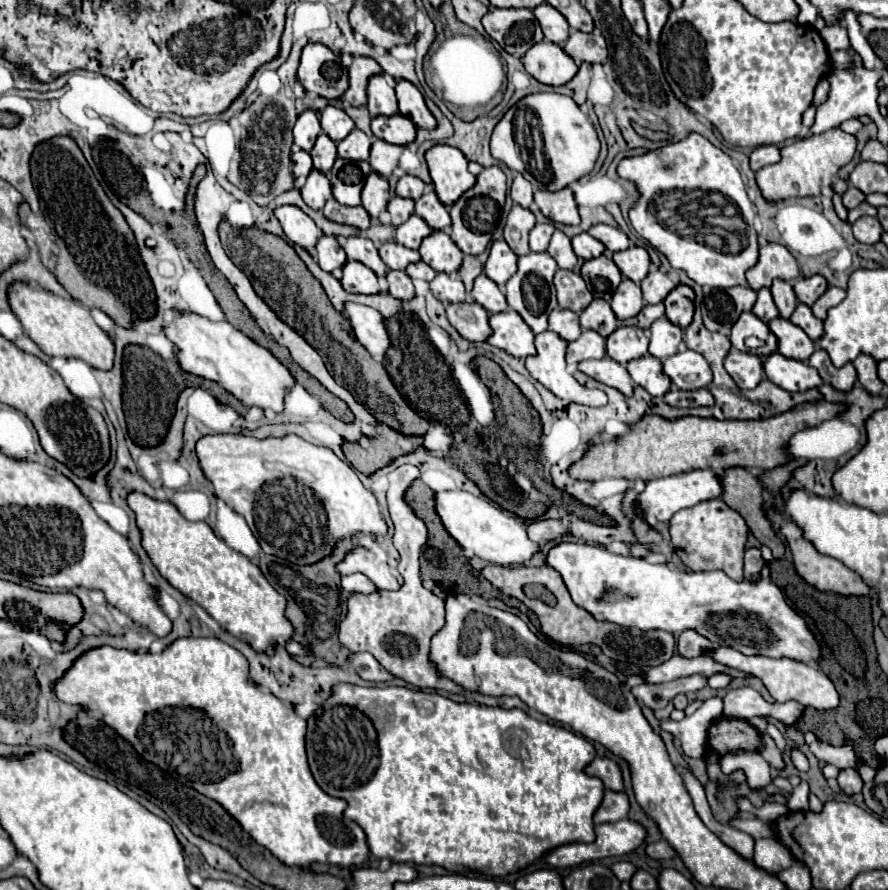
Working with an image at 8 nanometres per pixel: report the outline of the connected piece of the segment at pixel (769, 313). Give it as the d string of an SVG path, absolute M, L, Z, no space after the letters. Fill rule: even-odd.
M760 289L760 291L758 291L758 301L756 301L752 313L754 313L756 317L760 317L764 323L770 323L772 319L780 317L780 311L778 311L778 307L776 307L774 301L772 301L770 289Z

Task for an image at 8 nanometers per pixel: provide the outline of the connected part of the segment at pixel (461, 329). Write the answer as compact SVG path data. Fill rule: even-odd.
M450 303L446 305L448 321L452 327L472 343L484 343L492 335L488 323L488 311L478 303Z

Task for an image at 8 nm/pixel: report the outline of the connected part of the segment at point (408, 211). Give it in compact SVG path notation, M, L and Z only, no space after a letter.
M392 197L392 201L388 203L388 211L392 217L392 225L398 227L404 221L408 221L408 217L414 213L414 201L404 197Z

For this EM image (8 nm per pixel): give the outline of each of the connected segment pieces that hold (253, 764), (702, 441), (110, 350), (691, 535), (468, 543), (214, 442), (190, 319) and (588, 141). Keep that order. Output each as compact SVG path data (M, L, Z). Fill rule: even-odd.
M188 637L188 639L178 639L176 643L172 643L164 653L132 653L126 649L114 649L114 647L98 647L88 651L86 655L82 655L80 659L76 659L76 663L70 667L70 671L56 683L56 695L60 701L64 703L72 703L72 705L84 705L88 711L92 713L102 713L102 721L106 725L110 725L114 731L118 731L126 741L130 741L136 751L140 753L140 757L144 757L146 761L156 763L160 769L168 771L172 777L180 777L180 783L194 787L196 791L200 791L202 795L206 795L208 799L218 801L242 827L244 831L262 847L266 847L274 857L278 857L284 865L288 867L304 867L304 865L312 865L312 863L322 863L322 865L336 865L336 867L354 867L354 865L362 865L370 851L366 845L366 835L364 831L350 819L344 817L344 809L346 809L346 801L330 797L328 793L324 793L318 783L314 781L308 761L306 761L306 749L304 749L304 735L306 735L306 721L302 717L298 717L290 707L286 707L278 697L274 695L264 695L248 677L248 661L246 657L230 647L228 643L224 643L218 637ZM218 767L232 767L232 771L228 771L228 775L222 779L220 777L220 769Z
M828 401L804 403L792 411L780 413L770 419L758 421L718 421L702 417L682 417L676 421L662 419L658 415L648 415L632 427L618 443L598 443L584 459L570 467L570 475L584 481L596 479L660 479L694 469L726 471L732 467L770 471L790 461L788 439L802 429L816 427L828 419L838 417L846 407Z
M14 283L10 289L10 305L18 321L22 323L28 337L50 357L74 357L82 359L94 369L110 371L114 367L114 343L110 337L96 325L90 311L74 301L62 299L50 291L36 289L32 285Z
M722 499L702 501L696 507L678 511L670 519L670 535L672 535L672 547L676 555L690 571L720 569L736 581L744 577L742 559L744 559L744 547L748 539L748 525L740 517L740 513L730 509Z
M466 491L436 493L436 511L446 531L460 543L466 557L482 557L494 565L522 565L530 561L538 551L540 543L530 541L526 532L526 521L501 507L494 507L482 497Z
M206 435L198 441L196 453L216 497L246 519L262 551L268 555L276 555L292 565L308 565L328 557L342 539L360 535L382 537L388 533L376 497L362 485L358 475L326 447L312 445L296 435L284 439L270 437L264 441L246 435Z
M184 313L166 325L166 335L178 345L178 363L184 371L216 381L246 407L260 407L280 413L286 393L296 385L290 371L264 347L238 331L228 321L212 323L196 313Z
M534 93L508 109L492 133L492 157L522 173L536 189L560 191L580 177L592 173L600 155L600 141L594 125L580 111L574 99L558 93ZM536 155L544 155L550 169L536 169Z

